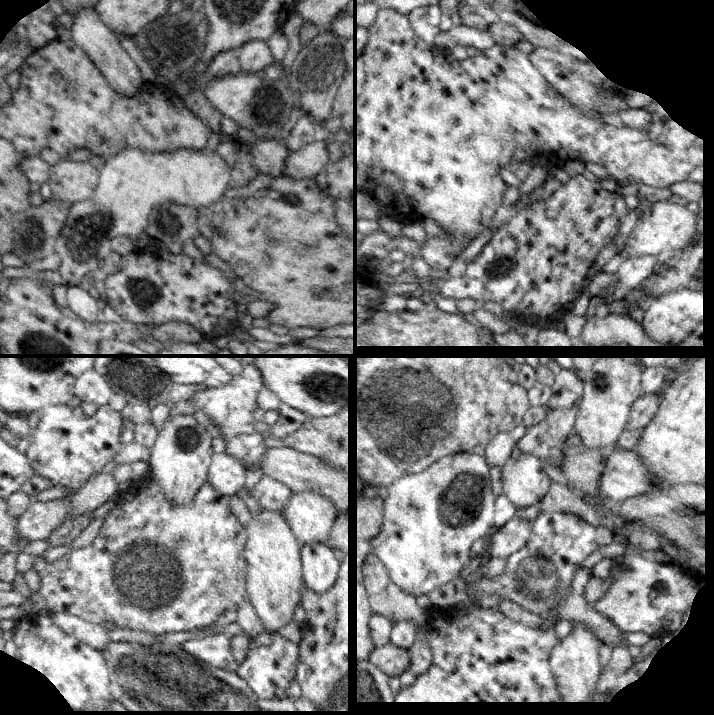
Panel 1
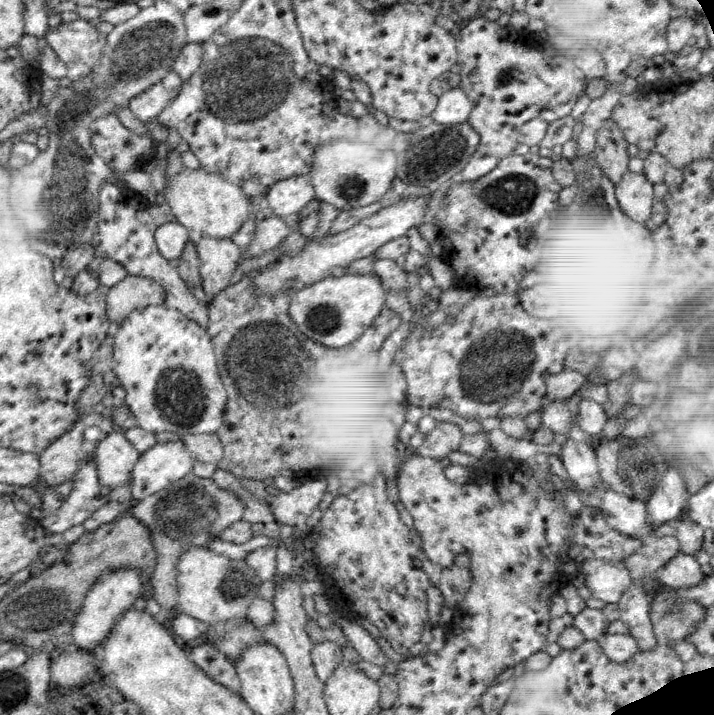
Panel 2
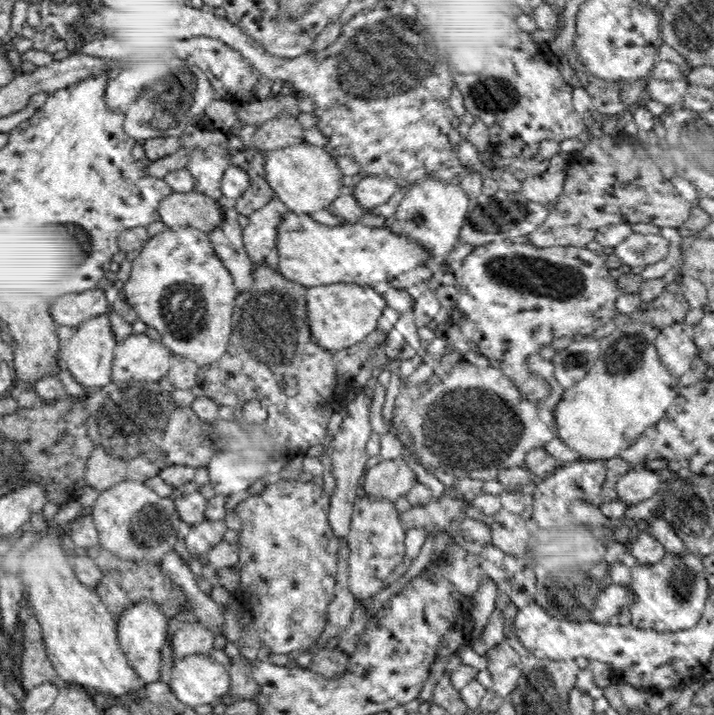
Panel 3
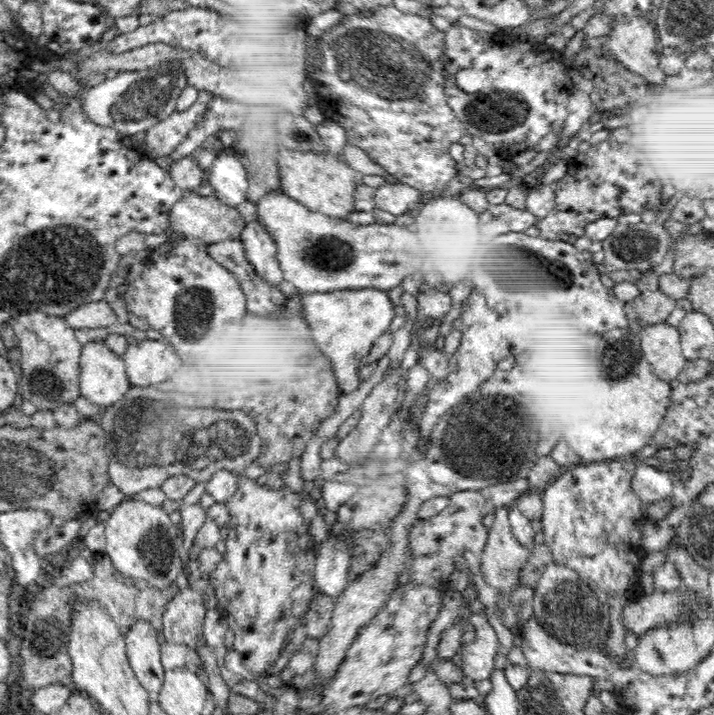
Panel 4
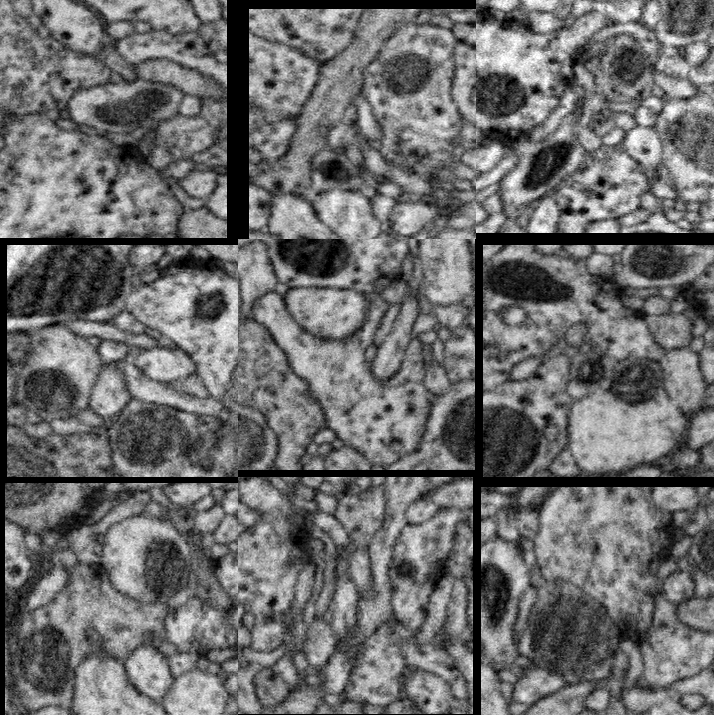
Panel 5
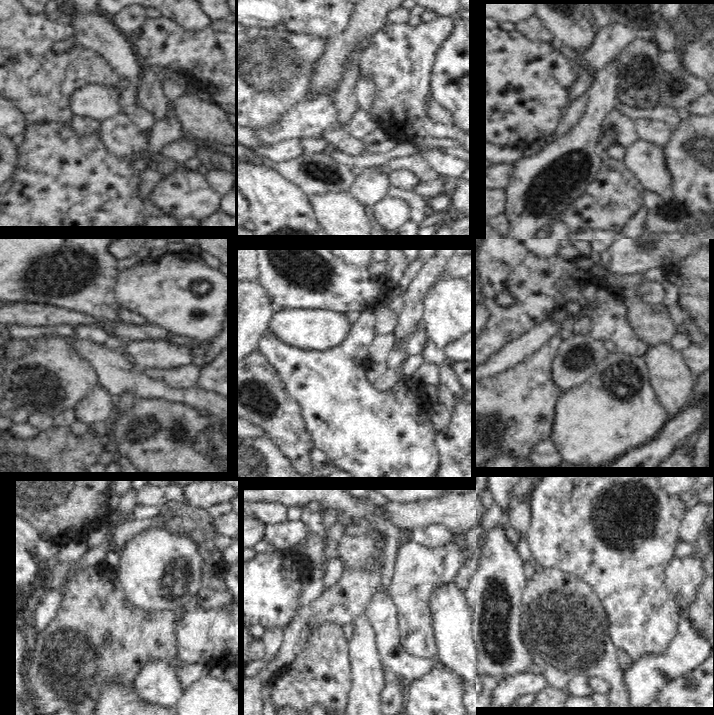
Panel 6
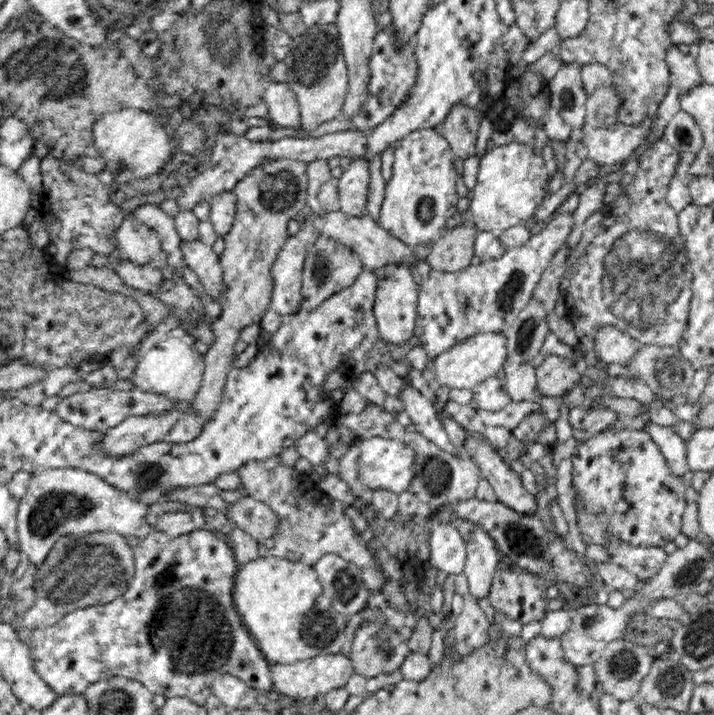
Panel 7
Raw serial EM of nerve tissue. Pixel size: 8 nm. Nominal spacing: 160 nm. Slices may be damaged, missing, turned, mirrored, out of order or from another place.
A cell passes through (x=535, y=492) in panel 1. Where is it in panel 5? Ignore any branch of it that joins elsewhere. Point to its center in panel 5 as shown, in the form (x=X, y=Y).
(x=165, y=365)

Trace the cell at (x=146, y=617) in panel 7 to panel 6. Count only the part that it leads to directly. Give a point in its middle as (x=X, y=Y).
(x=616, y=528)

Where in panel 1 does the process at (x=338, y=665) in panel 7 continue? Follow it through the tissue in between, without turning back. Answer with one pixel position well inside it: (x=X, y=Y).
(x=69, y=181)

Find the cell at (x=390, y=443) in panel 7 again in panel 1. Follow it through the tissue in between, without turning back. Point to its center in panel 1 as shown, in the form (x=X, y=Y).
(x=180, y=454)

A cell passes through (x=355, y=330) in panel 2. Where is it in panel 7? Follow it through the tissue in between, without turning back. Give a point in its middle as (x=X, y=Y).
(x=395, y=305)

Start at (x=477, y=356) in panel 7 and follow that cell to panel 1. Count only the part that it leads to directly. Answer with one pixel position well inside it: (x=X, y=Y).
(x=274, y=579)

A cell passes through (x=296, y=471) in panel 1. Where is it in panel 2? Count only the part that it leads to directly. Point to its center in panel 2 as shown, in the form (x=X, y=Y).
(x=270, y=232)

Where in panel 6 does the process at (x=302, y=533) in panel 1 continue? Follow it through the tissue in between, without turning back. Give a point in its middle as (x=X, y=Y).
(x=254, y=306)

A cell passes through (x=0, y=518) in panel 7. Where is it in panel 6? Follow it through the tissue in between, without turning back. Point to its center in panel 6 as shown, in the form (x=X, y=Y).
(x=522, y=685)

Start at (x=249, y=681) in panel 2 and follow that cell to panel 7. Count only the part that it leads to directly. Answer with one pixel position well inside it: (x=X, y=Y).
(x=14, y=143)

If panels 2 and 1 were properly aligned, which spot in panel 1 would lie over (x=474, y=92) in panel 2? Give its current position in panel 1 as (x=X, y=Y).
(x=70, y=371)

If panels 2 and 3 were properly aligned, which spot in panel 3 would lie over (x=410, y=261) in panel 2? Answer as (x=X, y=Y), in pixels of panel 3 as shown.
(x=425, y=296)

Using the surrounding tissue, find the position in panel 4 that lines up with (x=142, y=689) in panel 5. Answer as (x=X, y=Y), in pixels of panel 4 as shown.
(x=139, y=685)

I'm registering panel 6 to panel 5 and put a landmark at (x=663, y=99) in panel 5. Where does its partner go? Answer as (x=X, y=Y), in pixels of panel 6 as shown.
(x=673, y=109)

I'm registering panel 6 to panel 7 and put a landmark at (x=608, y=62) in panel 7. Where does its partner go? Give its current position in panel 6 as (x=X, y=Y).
(x=60, y=91)

